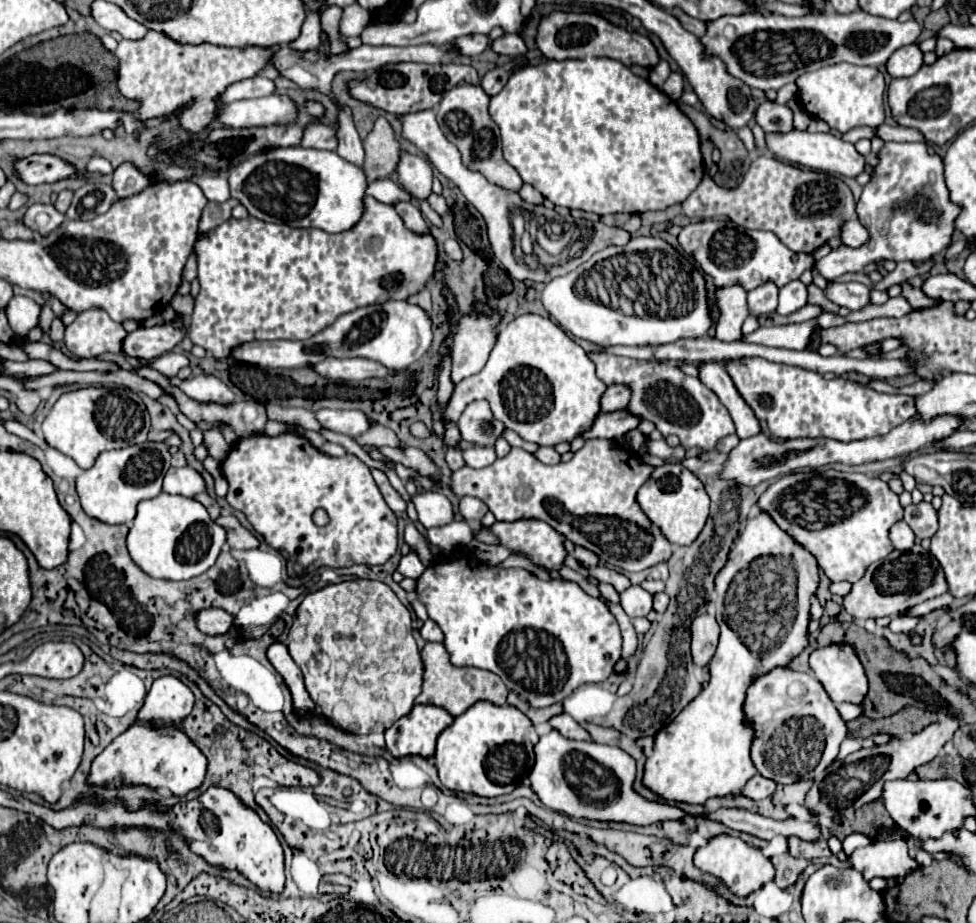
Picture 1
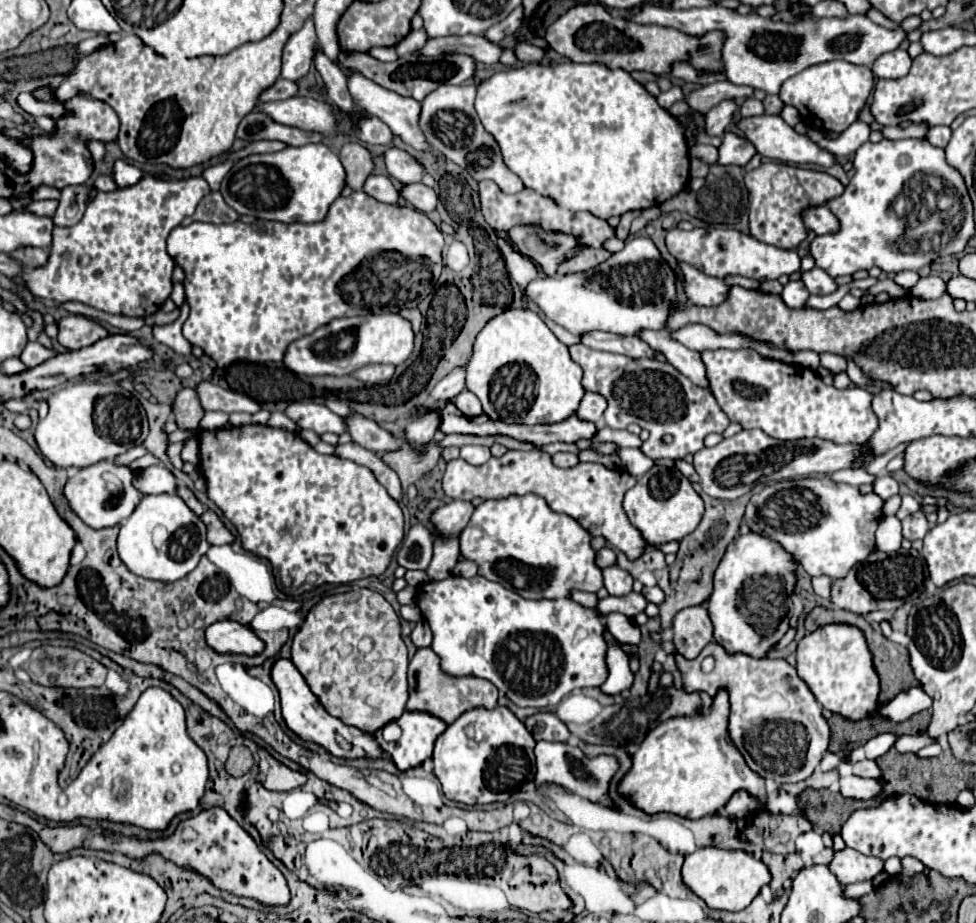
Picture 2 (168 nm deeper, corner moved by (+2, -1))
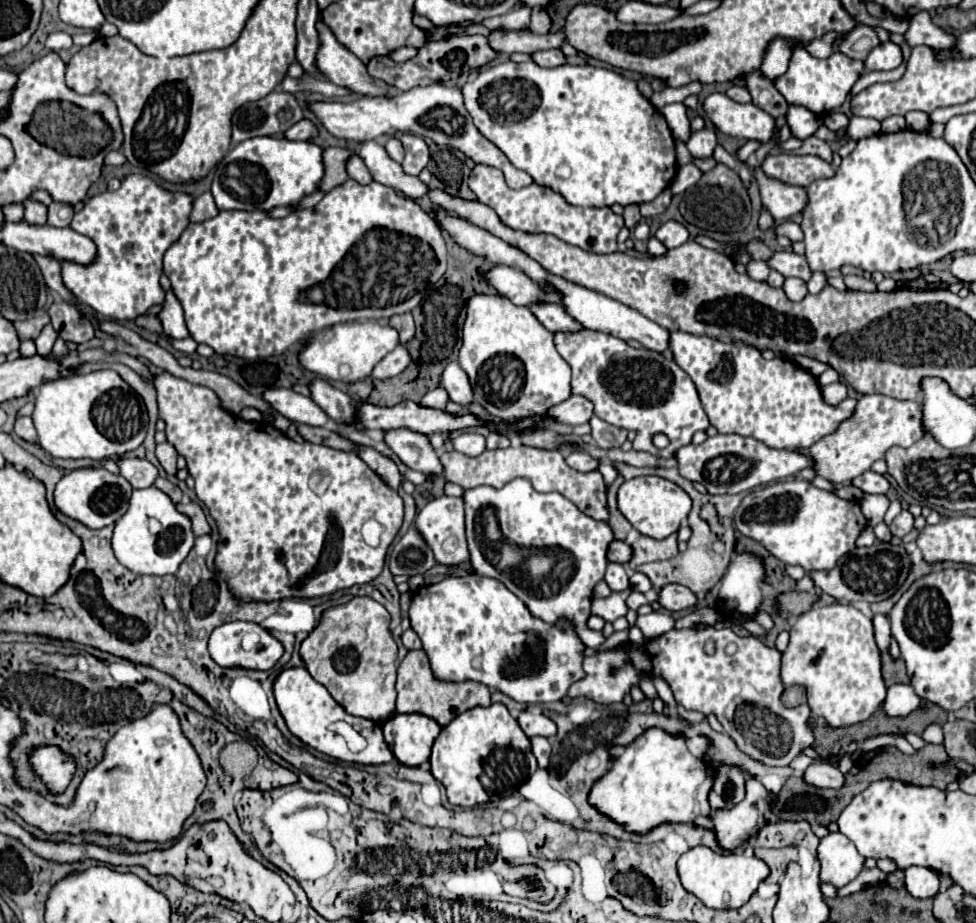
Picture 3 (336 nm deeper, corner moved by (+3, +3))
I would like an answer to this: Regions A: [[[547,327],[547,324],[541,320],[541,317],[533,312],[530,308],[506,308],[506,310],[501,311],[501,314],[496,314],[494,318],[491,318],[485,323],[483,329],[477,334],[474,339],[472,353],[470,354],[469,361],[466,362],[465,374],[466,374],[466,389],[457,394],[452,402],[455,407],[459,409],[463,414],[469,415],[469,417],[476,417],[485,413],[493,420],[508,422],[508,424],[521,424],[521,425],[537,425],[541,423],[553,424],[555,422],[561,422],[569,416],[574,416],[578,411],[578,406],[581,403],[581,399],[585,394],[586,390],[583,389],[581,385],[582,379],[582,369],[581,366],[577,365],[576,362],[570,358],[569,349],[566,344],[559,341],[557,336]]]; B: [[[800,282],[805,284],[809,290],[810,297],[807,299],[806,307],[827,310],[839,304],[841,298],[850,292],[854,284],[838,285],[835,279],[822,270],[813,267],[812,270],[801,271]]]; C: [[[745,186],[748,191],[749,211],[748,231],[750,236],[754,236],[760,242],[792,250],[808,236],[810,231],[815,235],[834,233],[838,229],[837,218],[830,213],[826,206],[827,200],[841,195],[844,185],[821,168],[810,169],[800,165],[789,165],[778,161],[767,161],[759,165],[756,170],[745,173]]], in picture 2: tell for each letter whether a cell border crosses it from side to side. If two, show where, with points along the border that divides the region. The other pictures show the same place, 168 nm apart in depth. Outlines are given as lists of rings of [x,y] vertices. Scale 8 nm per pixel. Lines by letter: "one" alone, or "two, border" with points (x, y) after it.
A: two, border (466, 389), (468, 388), (476, 395), (483, 412)
B: two, border (838, 285), (835, 291), (810, 295)
C: two, border (825, 205), (810, 205), (801, 212), (802, 223), (809, 231)

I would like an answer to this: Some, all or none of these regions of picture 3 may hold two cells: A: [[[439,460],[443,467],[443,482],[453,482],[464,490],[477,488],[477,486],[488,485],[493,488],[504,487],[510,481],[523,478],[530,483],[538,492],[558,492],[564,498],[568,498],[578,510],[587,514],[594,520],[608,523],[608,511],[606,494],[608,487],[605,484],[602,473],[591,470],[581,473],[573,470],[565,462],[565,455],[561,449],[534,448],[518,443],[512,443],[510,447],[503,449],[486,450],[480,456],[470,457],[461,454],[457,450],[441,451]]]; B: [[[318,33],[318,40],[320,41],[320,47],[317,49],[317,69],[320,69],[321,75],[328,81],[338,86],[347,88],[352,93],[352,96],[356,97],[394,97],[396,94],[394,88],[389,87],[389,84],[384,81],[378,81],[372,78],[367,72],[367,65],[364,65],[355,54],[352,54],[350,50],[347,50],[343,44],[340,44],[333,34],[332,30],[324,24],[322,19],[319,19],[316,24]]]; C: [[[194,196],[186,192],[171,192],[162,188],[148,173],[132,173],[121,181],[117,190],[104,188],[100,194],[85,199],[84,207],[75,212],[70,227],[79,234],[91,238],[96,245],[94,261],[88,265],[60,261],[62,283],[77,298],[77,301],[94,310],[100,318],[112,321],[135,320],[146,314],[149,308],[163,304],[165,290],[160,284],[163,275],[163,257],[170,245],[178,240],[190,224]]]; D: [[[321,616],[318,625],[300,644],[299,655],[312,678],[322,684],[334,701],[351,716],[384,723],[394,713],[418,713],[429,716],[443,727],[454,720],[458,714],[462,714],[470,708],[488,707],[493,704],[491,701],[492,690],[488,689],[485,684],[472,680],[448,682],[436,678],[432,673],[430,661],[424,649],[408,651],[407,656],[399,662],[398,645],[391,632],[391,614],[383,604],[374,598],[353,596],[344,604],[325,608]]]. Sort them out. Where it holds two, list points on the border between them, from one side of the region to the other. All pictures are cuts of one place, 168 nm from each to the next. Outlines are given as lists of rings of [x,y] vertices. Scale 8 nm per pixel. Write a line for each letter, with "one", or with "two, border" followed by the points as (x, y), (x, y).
A: one
B: one
C: one
D: two, border (399, 662), (395, 679), (396, 712)

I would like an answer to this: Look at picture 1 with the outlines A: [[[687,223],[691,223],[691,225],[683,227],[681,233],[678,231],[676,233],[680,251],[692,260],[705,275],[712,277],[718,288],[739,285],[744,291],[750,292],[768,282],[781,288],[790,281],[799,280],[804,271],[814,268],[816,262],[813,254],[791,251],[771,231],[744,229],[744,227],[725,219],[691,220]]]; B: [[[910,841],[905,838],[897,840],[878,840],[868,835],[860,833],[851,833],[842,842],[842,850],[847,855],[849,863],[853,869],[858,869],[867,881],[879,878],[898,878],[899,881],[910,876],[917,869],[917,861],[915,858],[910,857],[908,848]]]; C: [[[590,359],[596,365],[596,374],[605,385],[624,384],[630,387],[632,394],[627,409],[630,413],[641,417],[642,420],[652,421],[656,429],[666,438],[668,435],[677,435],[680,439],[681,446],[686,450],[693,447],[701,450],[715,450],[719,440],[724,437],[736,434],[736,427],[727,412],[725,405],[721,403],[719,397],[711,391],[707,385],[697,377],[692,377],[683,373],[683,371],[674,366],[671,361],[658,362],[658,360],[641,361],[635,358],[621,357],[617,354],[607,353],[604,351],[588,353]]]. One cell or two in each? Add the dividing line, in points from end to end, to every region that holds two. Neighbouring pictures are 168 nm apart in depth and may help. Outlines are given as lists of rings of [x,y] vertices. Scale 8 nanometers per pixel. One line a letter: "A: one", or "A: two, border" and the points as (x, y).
A: one
B: two, border (875, 839), (864, 846), (859, 846), (850, 857)
C: one

